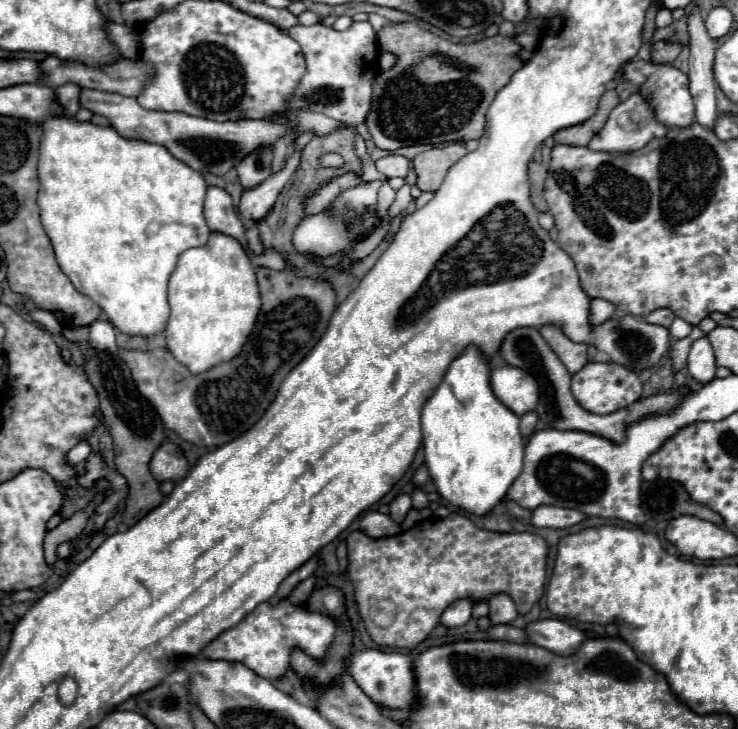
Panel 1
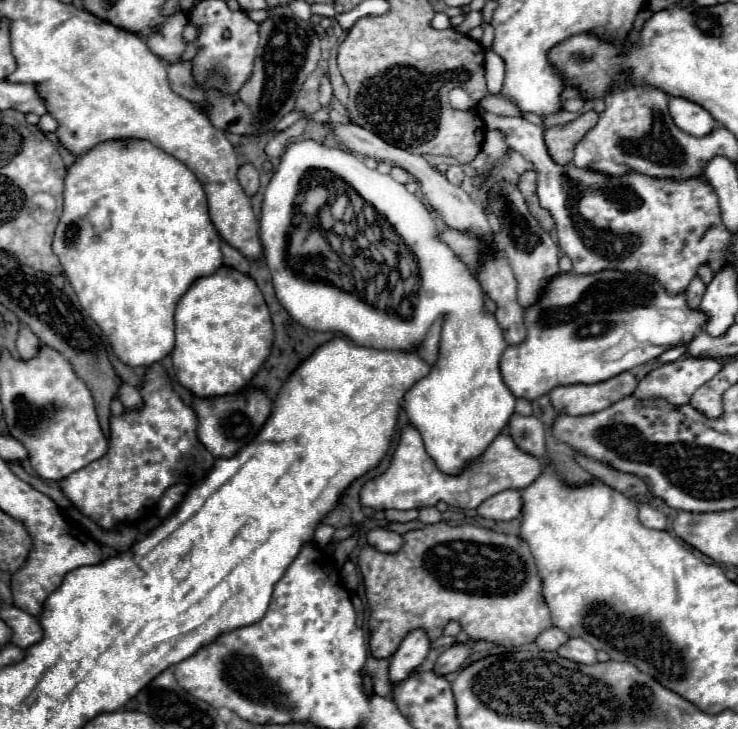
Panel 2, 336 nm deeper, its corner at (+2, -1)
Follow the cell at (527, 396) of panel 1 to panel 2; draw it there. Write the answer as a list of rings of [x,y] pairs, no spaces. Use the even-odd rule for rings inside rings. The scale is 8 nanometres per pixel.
[[[604,269],[590,275],[556,273],[548,279],[536,303],[524,309],[526,339],[518,345],[510,345],[502,353],[502,379],[516,397],[524,397],[528,401],[550,393],[558,385],[600,383],[656,359],[660,353],[676,347],[678,343],[688,343],[688,339],[692,339],[706,321],[706,313],[688,305],[686,291],[670,295],[652,275],[646,273],[624,273],[616,269]]]

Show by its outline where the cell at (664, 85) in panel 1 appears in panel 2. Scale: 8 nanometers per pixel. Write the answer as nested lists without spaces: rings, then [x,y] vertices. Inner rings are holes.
[[[670,97],[668,111],[670,111],[674,123],[682,131],[688,131],[690,135],[708,135],[716,127],[714,117],[704,107],[692,103],[692,101],[686,101],[680,97]]]

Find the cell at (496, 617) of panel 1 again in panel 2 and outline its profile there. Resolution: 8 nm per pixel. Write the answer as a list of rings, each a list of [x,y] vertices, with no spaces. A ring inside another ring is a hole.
[[[462,643],[462,645],[452,645],[448,647],[434,663],[434,673],[436,675],[448,675],[448,673],[454,673],[454,671],[460,671],[462,669],[462,663],[466,661],[468,653],[470,653],[470,645],[472,643]]]

